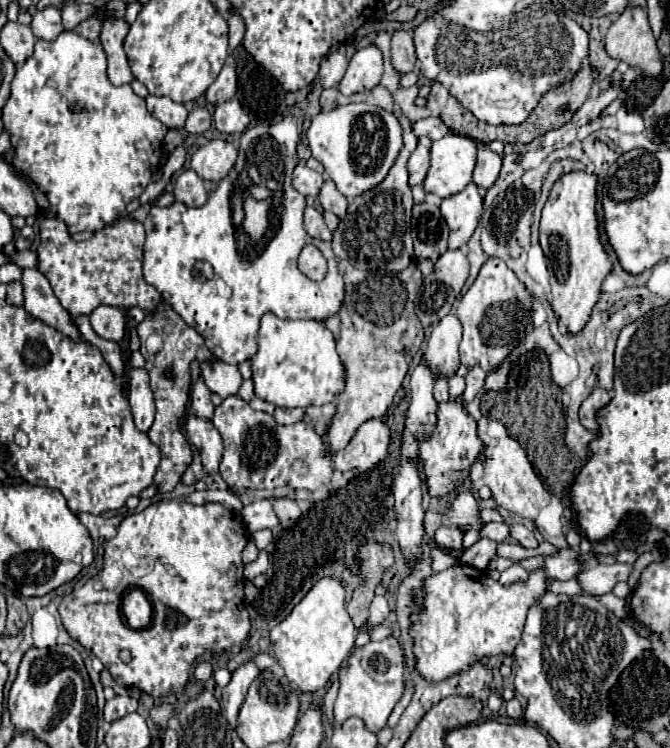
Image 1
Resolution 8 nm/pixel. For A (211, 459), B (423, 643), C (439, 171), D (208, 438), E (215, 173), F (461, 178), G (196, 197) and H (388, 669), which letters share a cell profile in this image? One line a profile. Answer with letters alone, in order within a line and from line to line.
A D
B
C F
E
G
H

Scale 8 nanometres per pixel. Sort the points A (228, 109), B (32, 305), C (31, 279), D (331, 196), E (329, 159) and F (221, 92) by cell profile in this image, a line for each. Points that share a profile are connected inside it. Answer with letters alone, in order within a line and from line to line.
A
B C
D
E
F

